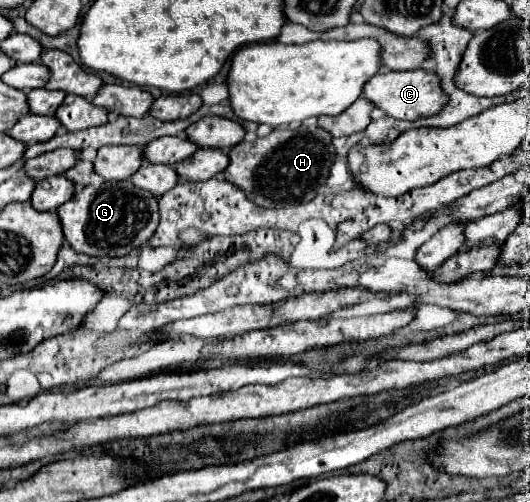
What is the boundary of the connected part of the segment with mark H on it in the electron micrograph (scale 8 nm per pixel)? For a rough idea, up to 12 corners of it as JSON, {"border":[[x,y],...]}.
{"border":[[321,127],[273,129],[227,153],[259,207],[311,201],[335,157]]}

